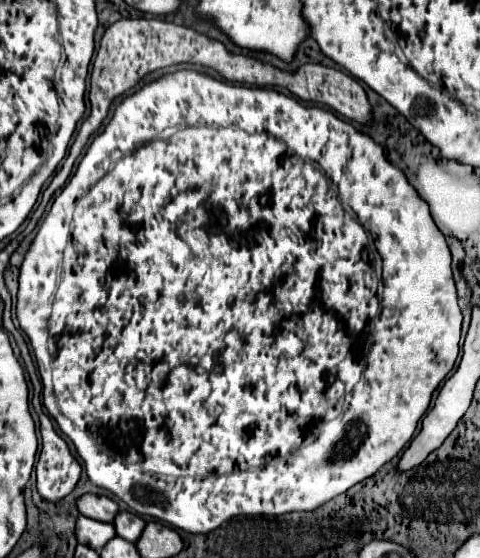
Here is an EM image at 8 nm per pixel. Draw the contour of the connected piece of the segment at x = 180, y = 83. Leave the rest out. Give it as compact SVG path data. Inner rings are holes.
M182 69L182 71L162 75L160 79L146 83L136 93L124 97L120 101L120 105L116 107L112 119L104 127L104 131L94 137L94 141L90 143L86 155L82 157L76 173L66 183L62 193L54 199L54 205L52 205L50 213L42 221L42 225L38 229L38 235L32 241L32 245L30 245L26 257L24 257L24 263L20 267L20 277L18 277L20 287L18 287L16 317L18 317L18 323L20 323L22 331L30 339L36 361L48 361L50 363L52 384L43 384L43 405L50 417L60 427L60 431L66 437L70 437L70 441L74 443L78 455L84 461L84 469L86 469L90 481L94 485L114 493L120 501L124 501L138 515L150 515L154 519L160 519L160 521L176 527L176 529L184 529L186 533L210 533L210 531L218 529L222 523L226 523L228 519L232 519L236 515L284 515L284 513L290 513L290 511L314 511L320 505L324 505L326 501L346 493L356 483L372 477L384 463L388 463L392 457L396 457L400 453L400 449L412 439L420 417L426 413L426 409L430 405L430 399L432 399L432 393L438 389L442 379L454 367L454 361L458 357L458 343L461 339L463 315L460 313L460 307L458 307L458 301L456 301L456 285L454 285L450 261L452 261L452 255L450 255L448 243L446 243L442 231L432 221L432 215L428 211L428 203L410 185L406 175L386 159L384 149L370 135L358 131L352 123L348 123L344 119L338 119L338 115L334 115L328 109L320 109L316 105L302 105L296 99L292 99L284 93L278 93L274 89L234 85L234 83L214 79L214 77L210 77L206 73L200 73L200 71L194 71L194 69ZM370 237L374 239L372 245L378 247L378 253L382 255L382 261L384 261L384 273L382 273L384 293L381 296L381 303L378 299L378 273L372 265L372 255L370 255Z

